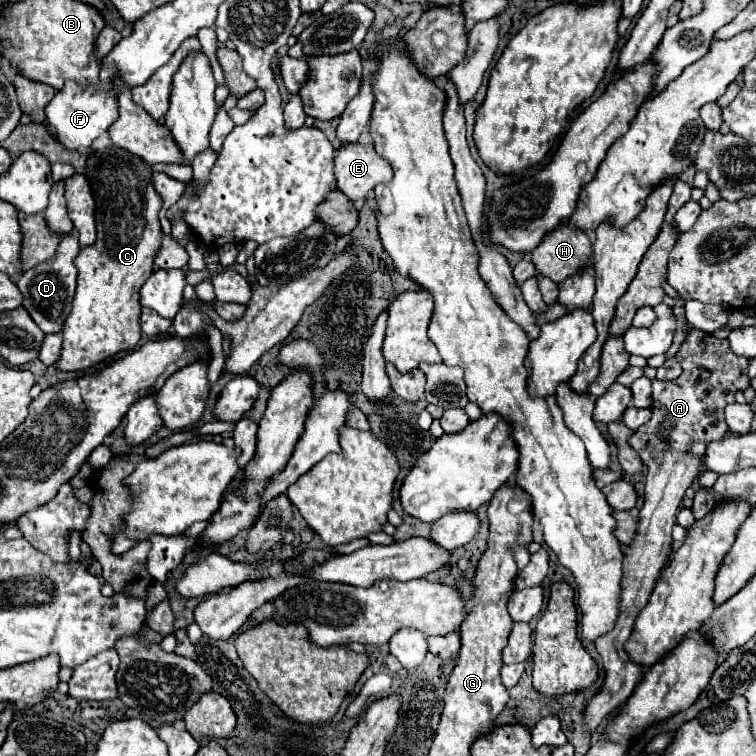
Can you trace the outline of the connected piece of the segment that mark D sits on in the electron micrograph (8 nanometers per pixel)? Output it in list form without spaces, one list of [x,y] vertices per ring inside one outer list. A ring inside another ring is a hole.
[[[66,235],[66,237],[62,237],[52,259],[36,265],[34,269],[30,269],[18,277],[16,285],[24,297],[22,307],[30,313],[34,323],[38,323],[38,327],[44,333],[60,333],[66,317],[70,315],[72,299],[74,299],[74,291],[76,291],[76,275],[78,275],[74,257],[78,255],[78,251],[80,251],[78,239],[74,235]]]

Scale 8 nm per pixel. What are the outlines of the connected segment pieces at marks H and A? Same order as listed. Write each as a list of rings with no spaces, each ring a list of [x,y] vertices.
[[[562,223],[544,235],[542,243],[532,251],[532,263],[540,275],[562,283],[562,279],[578,273],[588,263],[590,251],[588,235],[578,227]]]
[[[692,329],[692,333],[686,337],[680,351],[676,353],[676,359],[684,367],[682,375],[674,381],[652,381],[652,419],[638,427],[638,431],[630,437],[630,445],[638,451],[642,463],[648,467],[644,507],[640,509],[634,543],[624,547],[620,615],[614,629],[594,641],[606,675],[598,693],[594,693],[594,697],[590,697],[584,707],[584,725],[592,733],[618,705],[622,705],[632,695],[636,683],[642,679],[642,667],[628,657],[624,651],[624,641],[630,637],[634,621],[646,607],[656,579],[660,577],[660,569],[668,561],[676,513],[684,491],[700,473],[706,443],[726,437],[728,427],[724,421],[724,407],[734,403],[734,393],[738,389],[744,391],[750,383],[746,375],[748,359],[734,355],[728,349],[728,339],[716,339],[710,333],[698,329]]]

